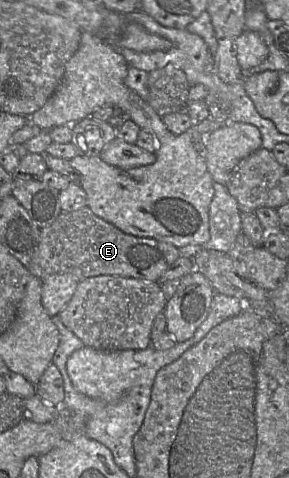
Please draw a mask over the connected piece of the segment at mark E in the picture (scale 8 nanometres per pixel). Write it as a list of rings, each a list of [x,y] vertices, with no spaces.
[[[85,206],[76,211],[62,211],[52,223],[41,229],[28,271],[41,280],[52,274],[70,274],[79,280],[114,275],[158,282],[179,256],[180,250],[176,246],[153,238],[126,234]]]

